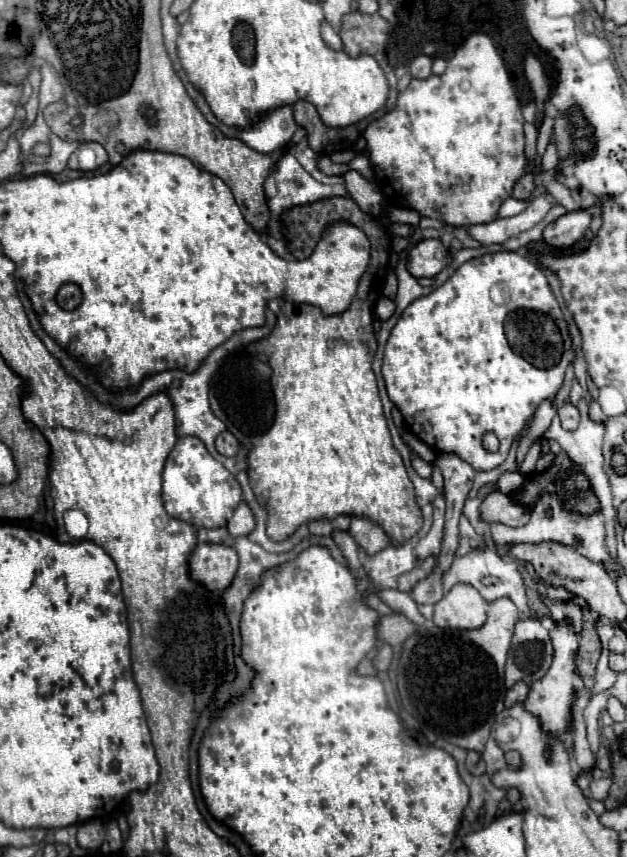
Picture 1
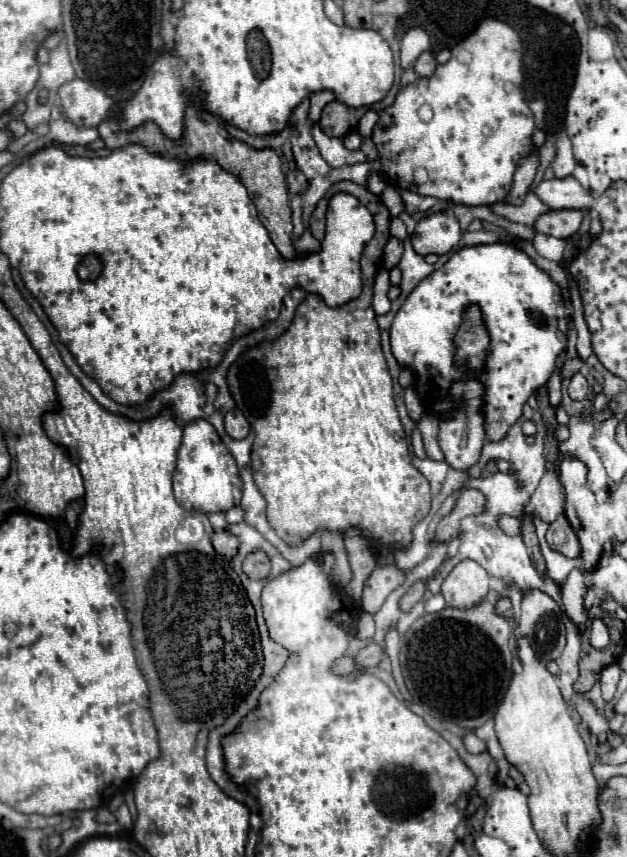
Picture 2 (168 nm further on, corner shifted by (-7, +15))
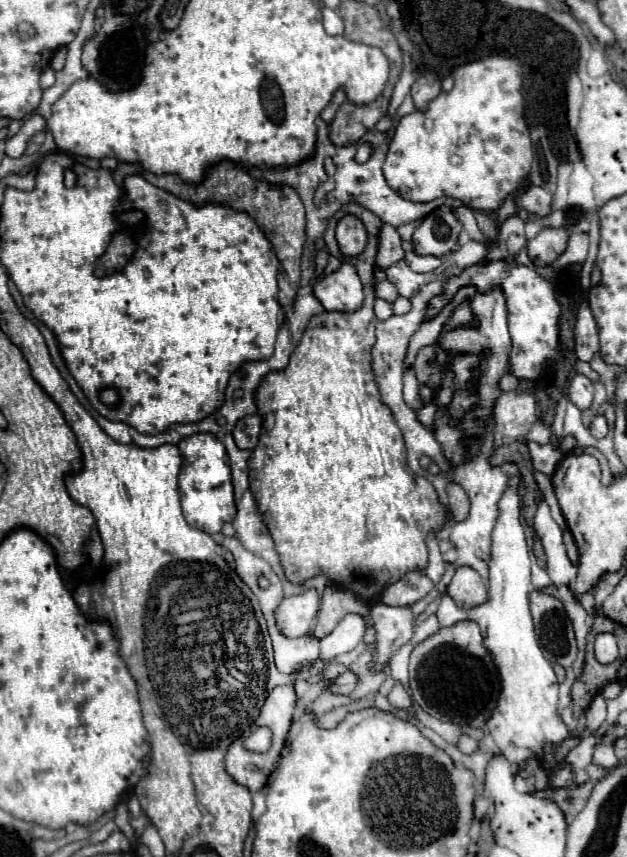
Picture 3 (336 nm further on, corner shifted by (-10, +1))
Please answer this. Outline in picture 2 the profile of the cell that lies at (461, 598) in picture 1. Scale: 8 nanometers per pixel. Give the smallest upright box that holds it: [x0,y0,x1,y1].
[441,561,489,609]

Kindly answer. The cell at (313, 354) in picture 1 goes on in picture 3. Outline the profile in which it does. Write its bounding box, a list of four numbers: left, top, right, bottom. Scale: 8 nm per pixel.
[248,203,448,605]

